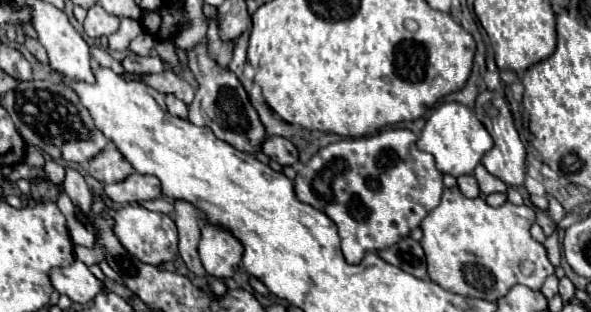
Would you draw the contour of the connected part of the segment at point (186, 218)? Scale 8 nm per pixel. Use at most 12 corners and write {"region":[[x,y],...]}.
{"region":[[175,201],[179,255],[205,283],[199,261],[199,209]]}

